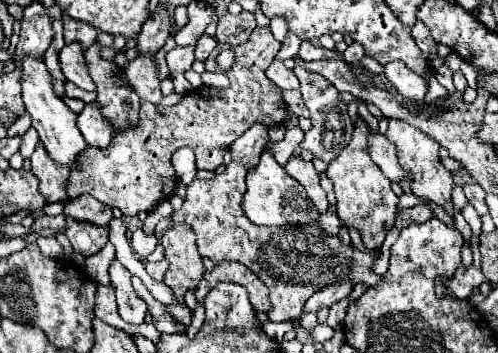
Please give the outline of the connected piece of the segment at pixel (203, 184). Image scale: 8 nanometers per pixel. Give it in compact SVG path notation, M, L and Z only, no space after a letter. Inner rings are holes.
M231 161L229 173L217 175L213 179L195 177L187 185L183 207L172 214L171 221L189 223L193 227L201 257L209 257L213 263L219 263L223 259L239 261L247 265L269 287L269 321L297 319L303 313L305 301L313 295L313 291L341 279L367 283L369 287L381 281L381 277L371 271L371 255L357 251L353 245L341 245L337 237L323 235L317 229L317 223L299 227L257 227L255 223L249 223L249 219L245 219L245 213L241 211L245 175L245 165Z

